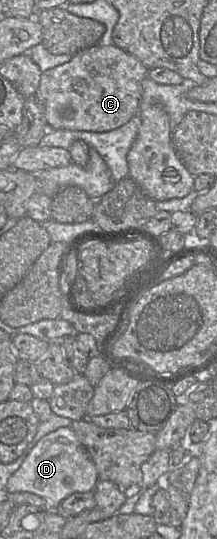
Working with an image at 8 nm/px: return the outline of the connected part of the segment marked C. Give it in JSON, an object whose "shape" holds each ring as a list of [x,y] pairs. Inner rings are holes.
{"shape":[[[100,43],[81,50],[67,63],[42,72],[35,96],[45,107],[49,130],[107,132],[138,115],[142,81],[148,69],[116,45]]]}

